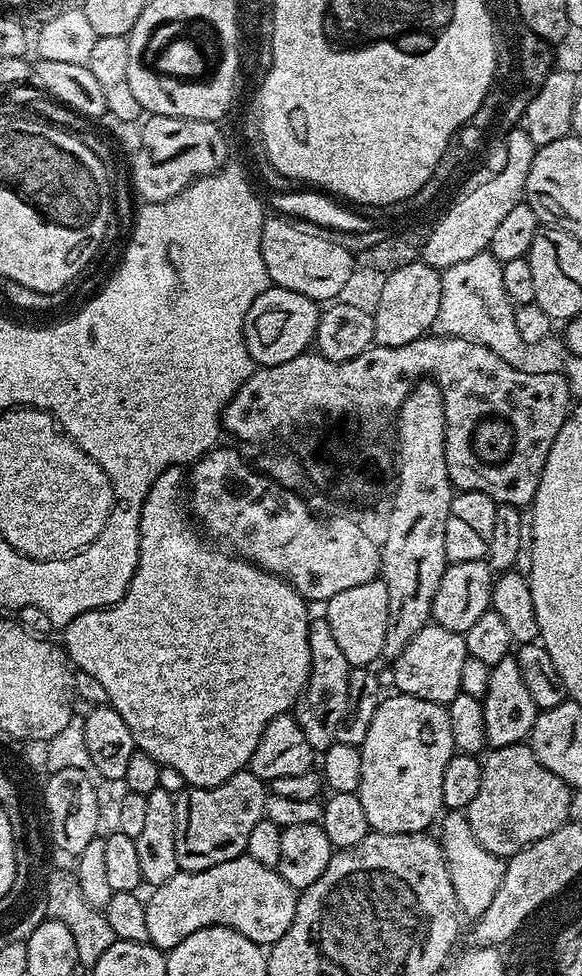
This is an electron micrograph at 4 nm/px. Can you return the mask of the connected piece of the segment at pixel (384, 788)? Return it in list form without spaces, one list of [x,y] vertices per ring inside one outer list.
[[[396,694],[392,696],[383,697],[382,706],[377,707],[374,718],[370,722],[370,726],[366,730],[366,738],[361,742],[360,761],[362,762],[362,774],[360,775],[360,787],[358,789],[358,795],[362,806],[362,814],[365,815],[365,820],[368,823],[369,829],[373,833],[383,834],[385,836],[411,836],[413,834],[423,833],[424,828],[428,828],[432,824],[432,819],[436,816],[436,810],[432,807],[432,800],[434,804],[434,790],[439,790],[442,786],[442,770],[444,765],[451,762],[454,755],[454,745],[451,739],[444,738],[440,740],[440,720],[436,716],[432,716],[433,709],[428,706],[412,706],[416,708],[400,708],[402,703],[401,697]]]

